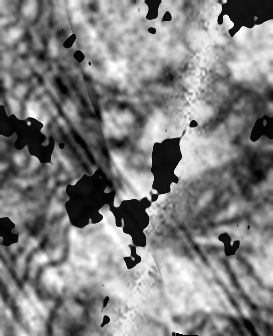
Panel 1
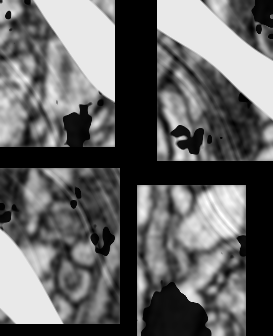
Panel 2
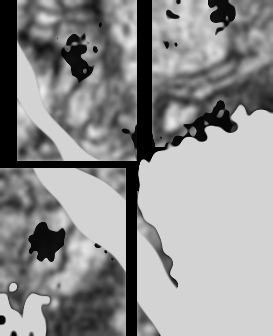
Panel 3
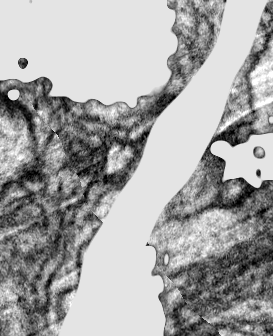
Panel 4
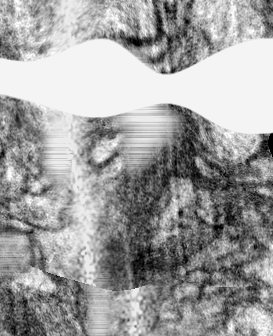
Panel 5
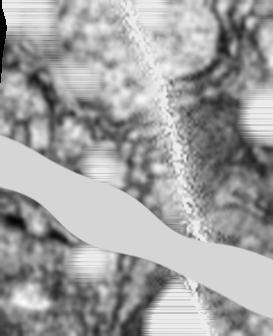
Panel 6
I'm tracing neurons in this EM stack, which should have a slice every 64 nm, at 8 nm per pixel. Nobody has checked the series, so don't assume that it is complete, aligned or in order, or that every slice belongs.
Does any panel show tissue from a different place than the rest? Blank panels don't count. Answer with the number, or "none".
2

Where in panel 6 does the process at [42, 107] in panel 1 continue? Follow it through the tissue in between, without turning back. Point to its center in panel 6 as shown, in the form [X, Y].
[74, 139]

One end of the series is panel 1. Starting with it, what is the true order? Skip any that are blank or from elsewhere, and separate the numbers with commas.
1, 4, 3, 5, 6

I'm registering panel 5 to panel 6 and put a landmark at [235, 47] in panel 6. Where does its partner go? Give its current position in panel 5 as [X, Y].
[169, 28]

